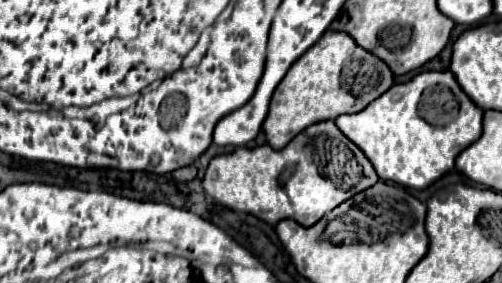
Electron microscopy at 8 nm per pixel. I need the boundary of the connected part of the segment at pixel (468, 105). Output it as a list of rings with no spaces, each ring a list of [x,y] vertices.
[[[436,71],[418,73],[408,83],[392,85],[380,99],[374,99],[360,113],[340,115],[336,119],[338,129],[364,151],[364,155],[370,159],[370,163],[374,165],[374,169],[376,169],[376,173],[378,173],[378,177],[382,181],[392,181],[392,183],[398,183],[398,185],[404,185],[404,187],[410,187],[410,189],[426,189],[426,187],[430,187],[434,181],[438,181],[444,173],[448,173],[454,167],[454,159],[466,147],[470,147],[474,141],[480,139],[484,111],[464,91],[462,91],[462,115],[456,115],[456,119],[450,121],[448,125],[430,125],[430,123],[426,123],[420,117],[418,105],[420,105],[420,99],[422,99],[422,91],[426,87],[434,85],[434,83],[436,83]]]

